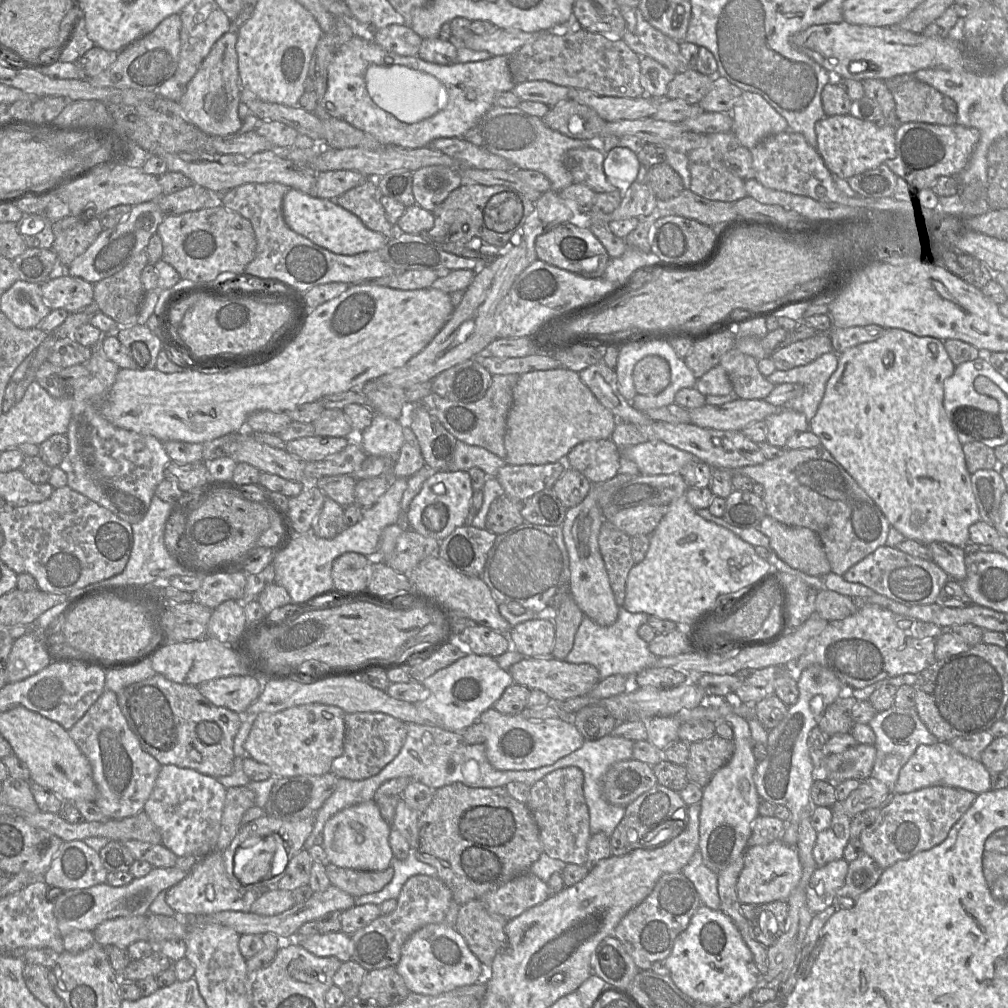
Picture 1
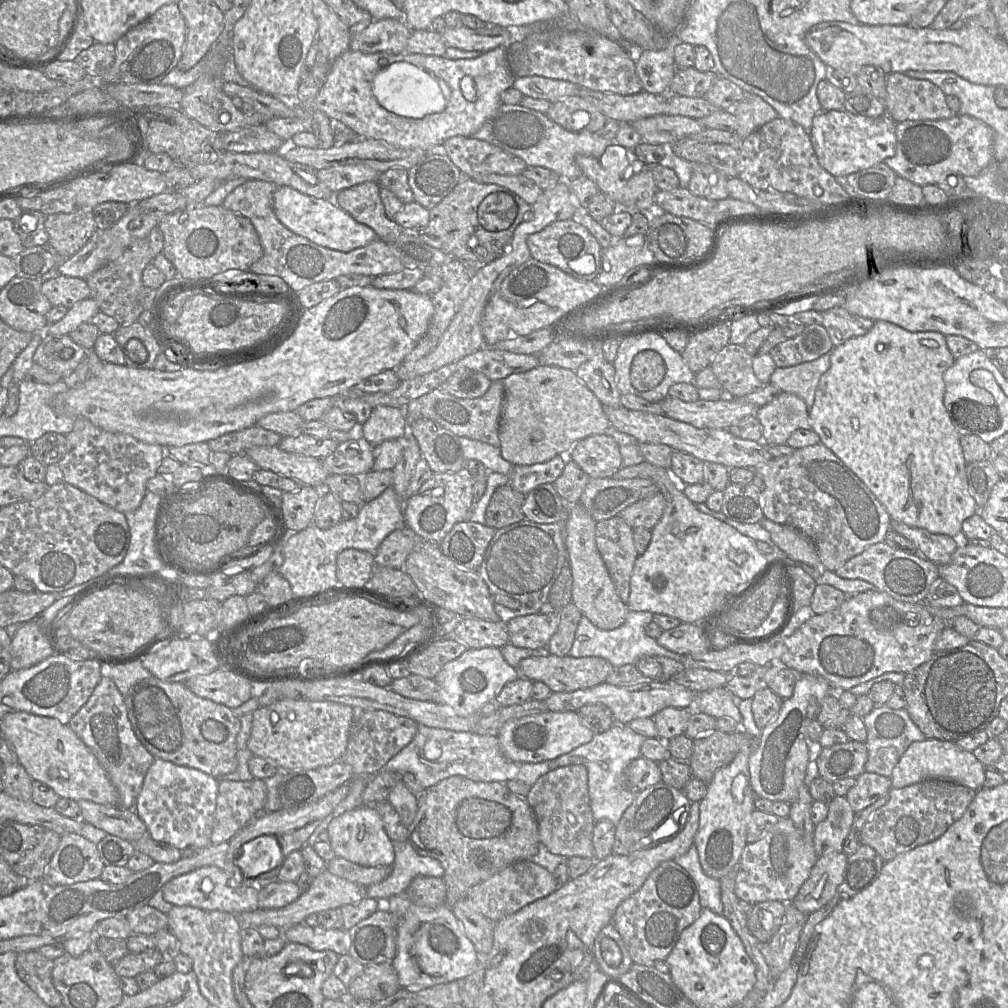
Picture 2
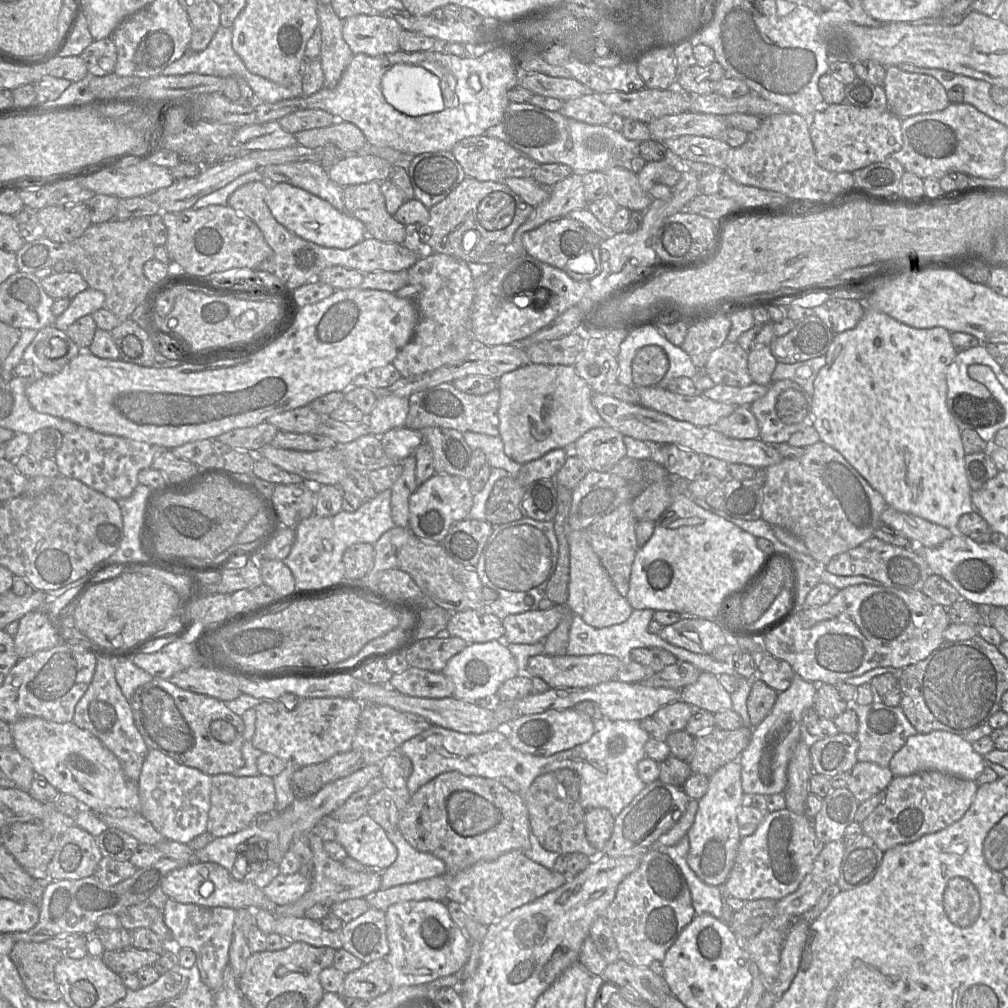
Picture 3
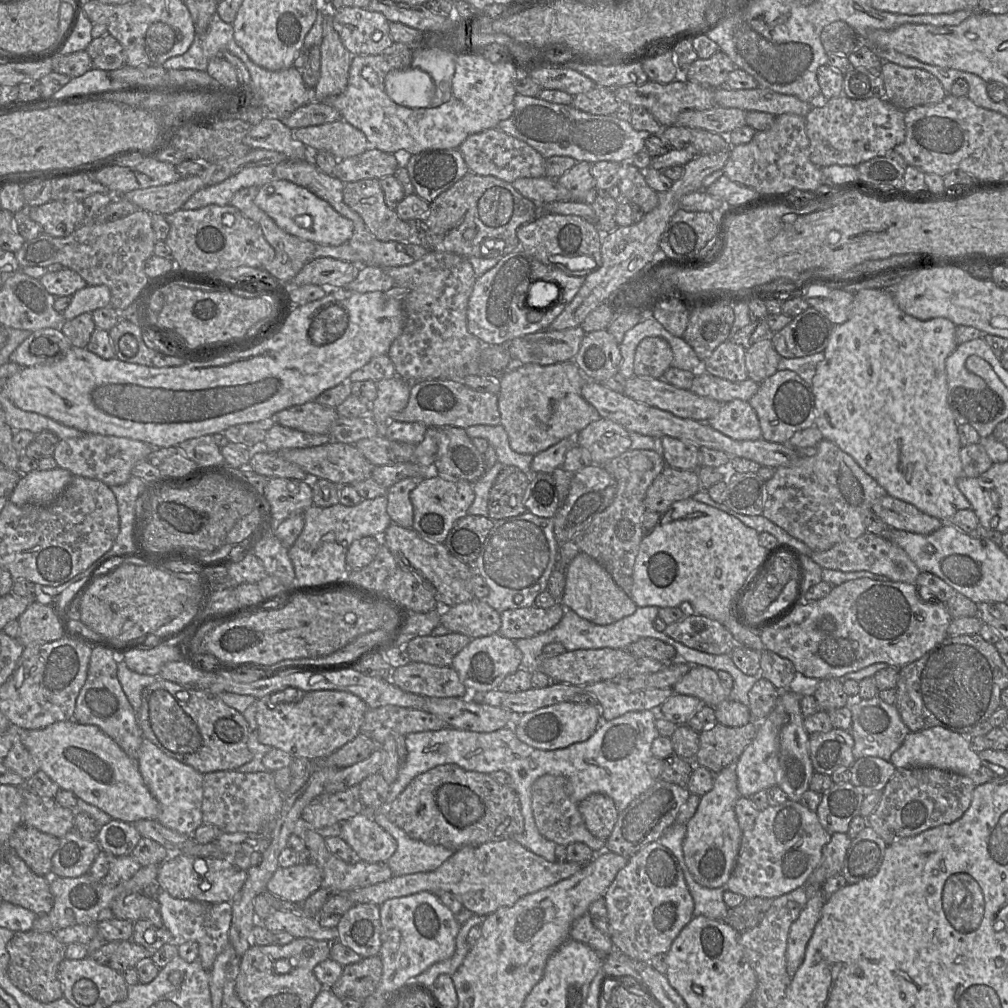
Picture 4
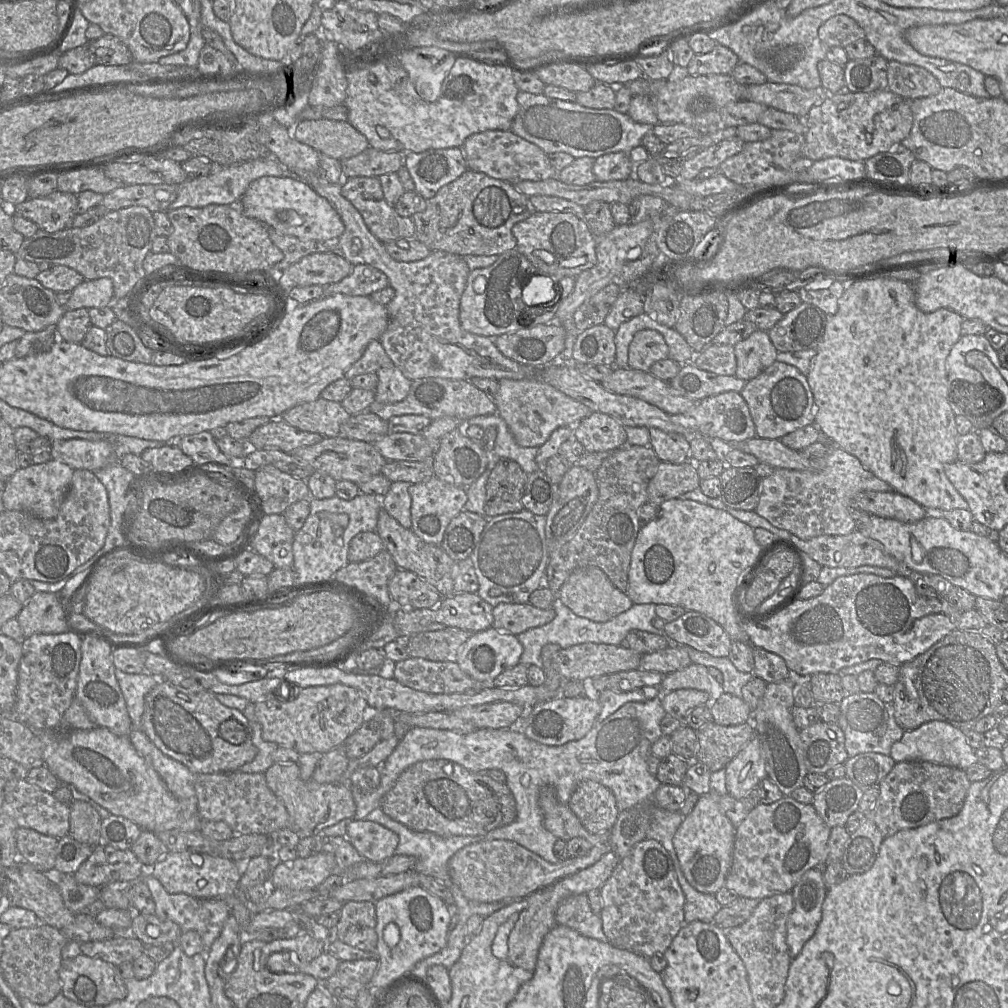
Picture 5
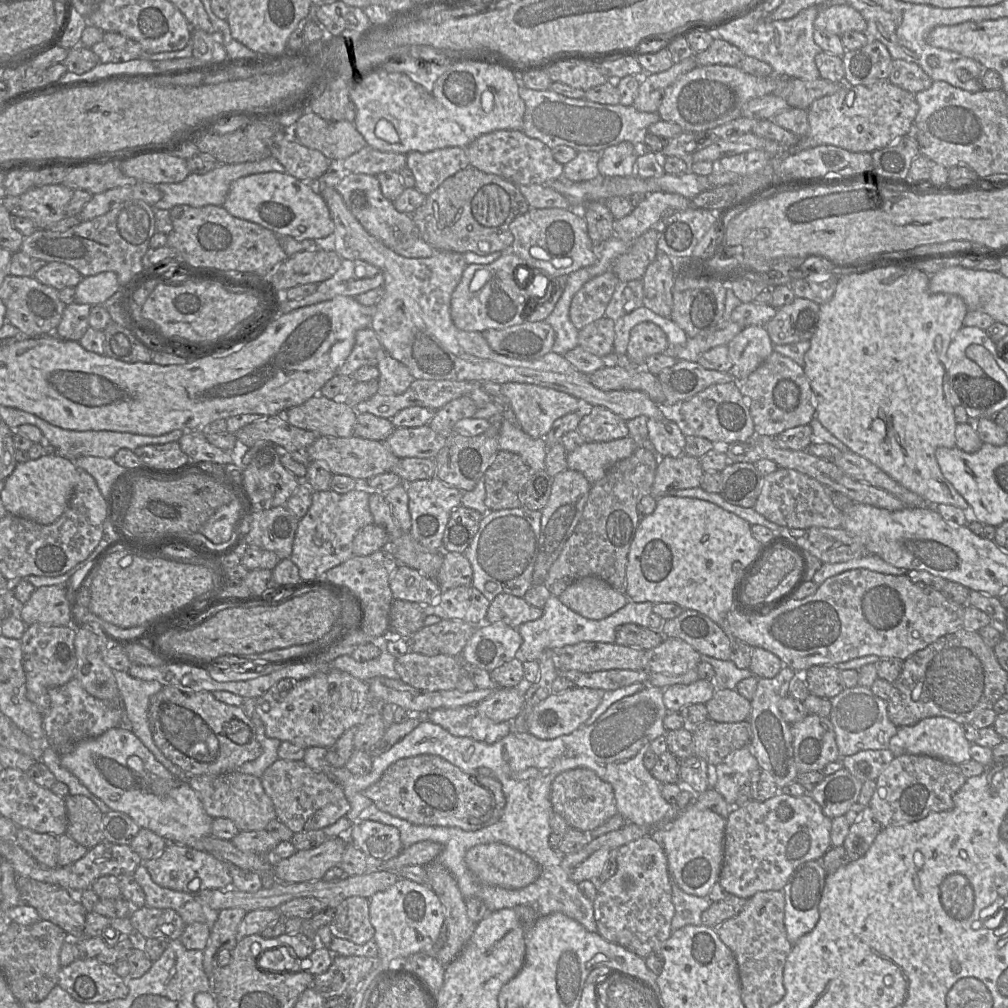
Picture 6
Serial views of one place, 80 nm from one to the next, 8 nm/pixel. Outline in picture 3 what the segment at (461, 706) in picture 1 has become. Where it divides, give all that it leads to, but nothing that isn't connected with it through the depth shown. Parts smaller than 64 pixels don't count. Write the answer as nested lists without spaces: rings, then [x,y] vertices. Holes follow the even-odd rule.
[[[502,640],[468,644],[448,661],[442,672],[454,685],[452,697],[474,704],[495,695],[502,683],[519,675],[515,658]]]

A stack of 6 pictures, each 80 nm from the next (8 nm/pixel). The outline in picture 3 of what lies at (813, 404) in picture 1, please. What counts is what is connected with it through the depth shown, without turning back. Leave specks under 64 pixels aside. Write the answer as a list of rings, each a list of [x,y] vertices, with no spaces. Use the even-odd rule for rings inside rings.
[[[826,355],[794,364],[778,363],[772,374],[772,382],[785,379],[792,380],[813,397],[814,381],[825,363]]]

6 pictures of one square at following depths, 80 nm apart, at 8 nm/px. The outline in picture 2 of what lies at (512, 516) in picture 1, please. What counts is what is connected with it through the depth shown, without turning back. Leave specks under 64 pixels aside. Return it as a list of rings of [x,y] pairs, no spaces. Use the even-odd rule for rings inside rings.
[[[509,484],[498,487],[486,509],[486,525],[497,530],[524,519],[522,504],[525,496]]]

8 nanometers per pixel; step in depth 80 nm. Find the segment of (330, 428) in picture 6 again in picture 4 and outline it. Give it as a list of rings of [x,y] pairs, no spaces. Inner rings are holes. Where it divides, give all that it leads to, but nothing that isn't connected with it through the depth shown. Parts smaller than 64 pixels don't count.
[[[310,401],[279,411],[270,418],[276,424],[301,432],[328,435],[331,425],[339,416],[336,408]]]

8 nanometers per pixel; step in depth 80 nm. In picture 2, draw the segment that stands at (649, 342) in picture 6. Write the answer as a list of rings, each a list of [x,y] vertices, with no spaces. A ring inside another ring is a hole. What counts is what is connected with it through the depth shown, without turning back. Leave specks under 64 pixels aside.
[[[654,350],[640,351],[630,369],[631,384],[637,392],[651,391],[664,379],[666,365],[662,356]]]

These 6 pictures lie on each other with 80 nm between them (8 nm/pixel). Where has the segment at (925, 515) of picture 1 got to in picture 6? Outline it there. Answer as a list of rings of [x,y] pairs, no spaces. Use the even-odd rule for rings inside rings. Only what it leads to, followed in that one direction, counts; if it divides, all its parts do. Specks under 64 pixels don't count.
[[[911,265],[889,266],[866,273],[856,272],[840,276],[832,299],[819,305],[818,327],[810,339],[810,348],[804,357],[803,369],[814,394],[815,417],[852,452],[866,458],[902,486],[924,498],[927,502],[926,505],[934,507],[938,504],[949,504],[970,512],[969,504],[943,476],[935,457],[935,451],[939,447],[956,447],[955,428],[957,422],[954,408],[949,402],[947,350],[954,335],[964,326],[963,321],[969,309],[965,301],[958,295],[932,293],[929,289],[929,282],[929,274],[911,267]]]

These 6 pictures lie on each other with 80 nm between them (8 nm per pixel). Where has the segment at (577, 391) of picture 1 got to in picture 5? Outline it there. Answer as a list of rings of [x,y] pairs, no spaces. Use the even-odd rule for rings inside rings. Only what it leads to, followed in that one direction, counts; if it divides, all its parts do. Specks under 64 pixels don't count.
[[[528,378],[523,380],[501,379],[498,381],[498,392],[495,397],[497,413],[504,419],[516,443],[521,447],[540,447],[550,435],[563,426],[575,426],[581,420],[588,417],[592,411],[573,398],[560,392],[550,384],[539,378]]]

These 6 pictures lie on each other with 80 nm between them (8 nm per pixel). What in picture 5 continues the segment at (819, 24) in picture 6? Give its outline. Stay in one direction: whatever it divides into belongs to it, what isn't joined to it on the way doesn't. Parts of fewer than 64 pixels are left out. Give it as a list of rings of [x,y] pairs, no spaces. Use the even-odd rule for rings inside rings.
[[[840,14],[821,25],[818,36],[821,42],[828,47],[845,48],[857,40],[865,39],[865,32],[855,20]]]

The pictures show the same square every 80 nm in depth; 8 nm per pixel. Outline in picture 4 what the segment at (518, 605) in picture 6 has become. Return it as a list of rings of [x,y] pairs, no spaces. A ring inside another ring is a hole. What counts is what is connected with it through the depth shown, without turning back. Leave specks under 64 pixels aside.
[[[556,603],[547,609],[531,606],[505,610],[500,613],[501,626],[498,633],[513,641],[531,638],[556,626],[565,609],[561,603]]]

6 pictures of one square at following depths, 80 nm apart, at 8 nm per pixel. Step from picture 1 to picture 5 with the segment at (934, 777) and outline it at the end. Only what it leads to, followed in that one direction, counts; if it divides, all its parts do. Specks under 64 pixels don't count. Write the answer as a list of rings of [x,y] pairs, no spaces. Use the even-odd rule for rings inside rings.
[[[939,720],[926,722],[913,730],[904,732],[902,738],[891,747],[894,761],[928,761],[963,771],[978,762],[975,750],[971,748],[962,730]]]

